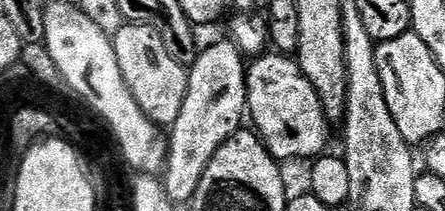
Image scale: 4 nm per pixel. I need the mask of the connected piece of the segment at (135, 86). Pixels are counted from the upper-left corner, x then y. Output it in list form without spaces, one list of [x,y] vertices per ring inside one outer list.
[[[138,22],[123,24],[112,36],[116,64],[120,64],[120,76],[132,92],[136,104],[159,128],[174,125],[180,108],[184,108],[184,96],[188,92],[188,70],[164,48],[162,35],[153,26],[141,26]]]

